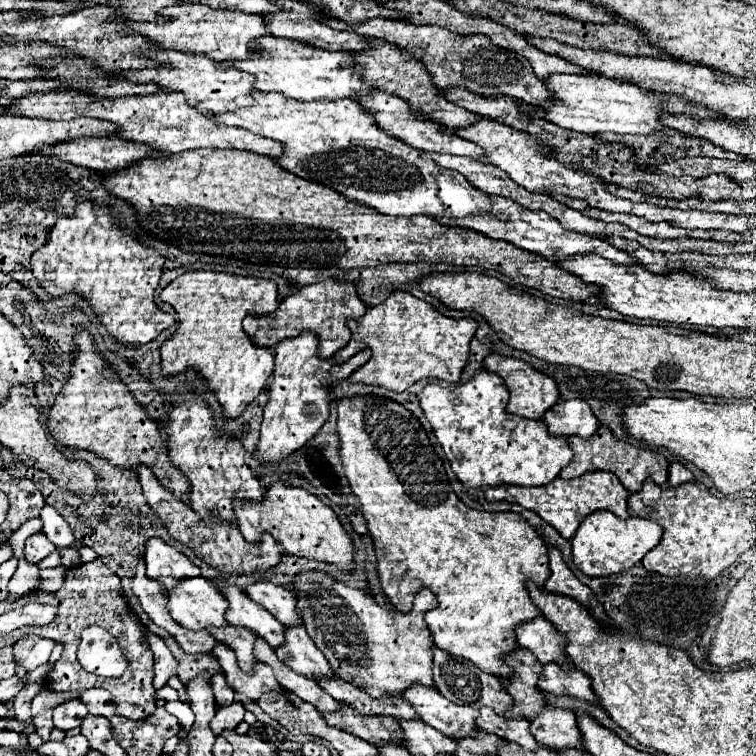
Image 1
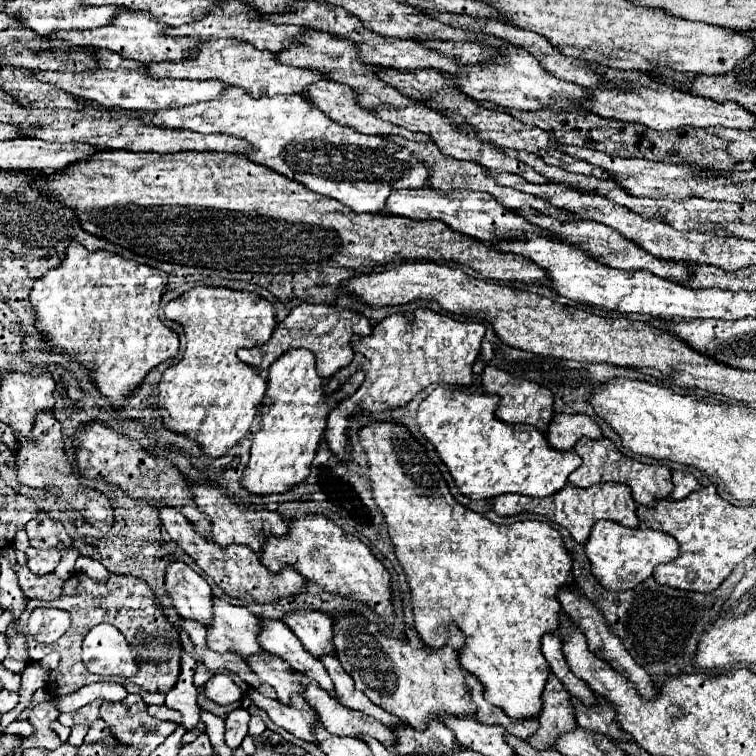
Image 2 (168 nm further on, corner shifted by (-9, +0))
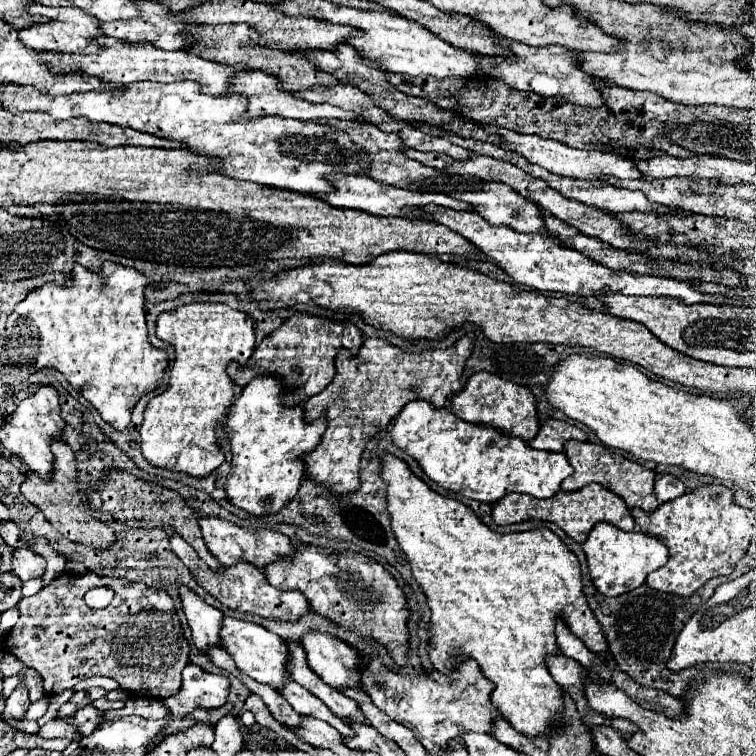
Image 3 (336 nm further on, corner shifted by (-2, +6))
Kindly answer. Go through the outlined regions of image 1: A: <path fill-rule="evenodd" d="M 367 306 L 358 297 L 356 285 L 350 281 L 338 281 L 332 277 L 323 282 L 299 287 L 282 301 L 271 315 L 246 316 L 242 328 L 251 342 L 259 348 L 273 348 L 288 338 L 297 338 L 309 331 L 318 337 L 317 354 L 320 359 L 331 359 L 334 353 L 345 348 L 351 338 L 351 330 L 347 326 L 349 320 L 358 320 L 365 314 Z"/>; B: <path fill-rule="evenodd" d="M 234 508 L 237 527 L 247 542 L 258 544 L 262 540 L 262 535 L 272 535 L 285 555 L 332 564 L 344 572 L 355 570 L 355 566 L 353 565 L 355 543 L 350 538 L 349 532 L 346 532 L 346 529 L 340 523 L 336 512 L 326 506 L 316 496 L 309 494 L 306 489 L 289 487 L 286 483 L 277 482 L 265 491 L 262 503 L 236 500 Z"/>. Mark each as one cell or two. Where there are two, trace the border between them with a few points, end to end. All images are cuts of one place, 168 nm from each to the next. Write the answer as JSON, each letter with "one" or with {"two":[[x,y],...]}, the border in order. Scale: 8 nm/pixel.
{"A":"one","B":"one"}

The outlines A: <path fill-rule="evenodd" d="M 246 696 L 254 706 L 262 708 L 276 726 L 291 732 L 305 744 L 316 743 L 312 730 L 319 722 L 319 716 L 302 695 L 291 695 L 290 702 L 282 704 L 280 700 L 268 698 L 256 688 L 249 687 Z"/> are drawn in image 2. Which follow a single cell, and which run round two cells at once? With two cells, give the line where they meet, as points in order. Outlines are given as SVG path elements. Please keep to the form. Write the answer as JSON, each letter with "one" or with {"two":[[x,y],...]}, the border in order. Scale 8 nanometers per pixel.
{"A":"one"}

